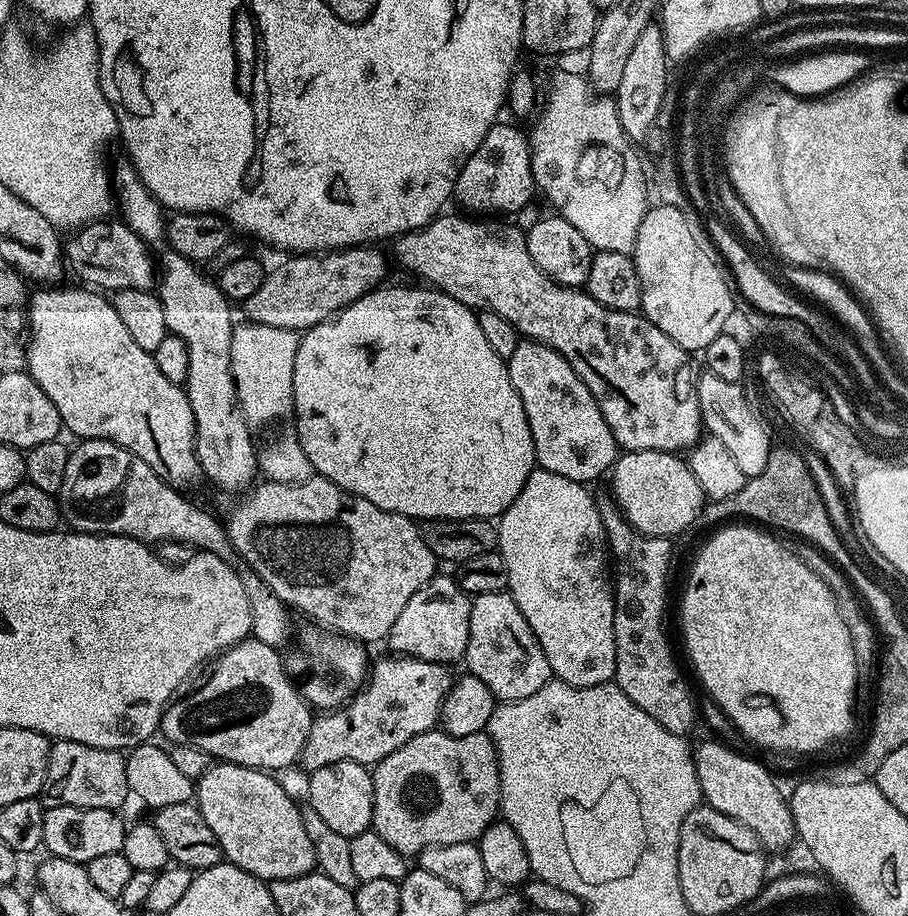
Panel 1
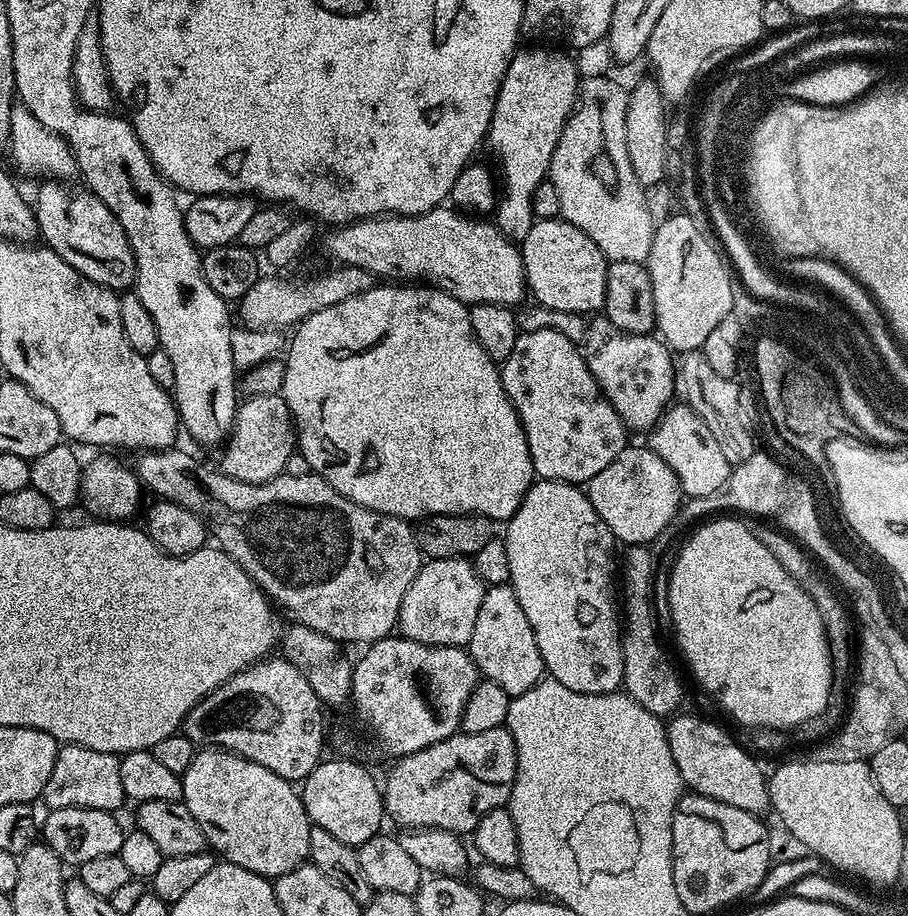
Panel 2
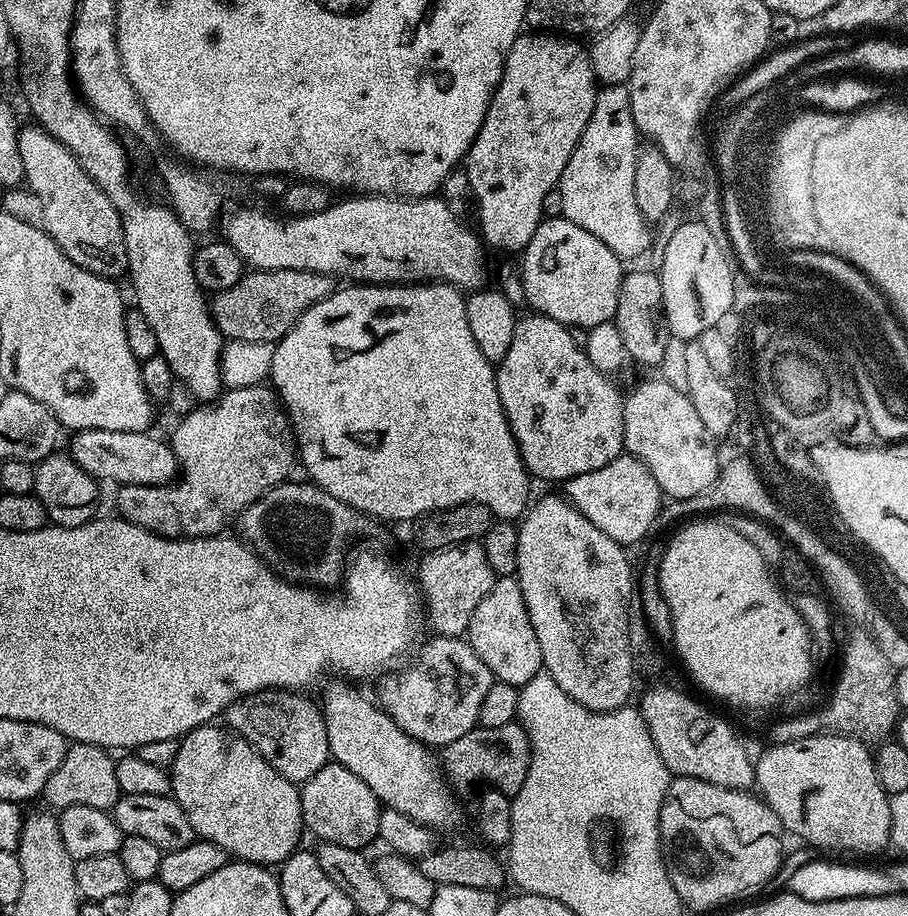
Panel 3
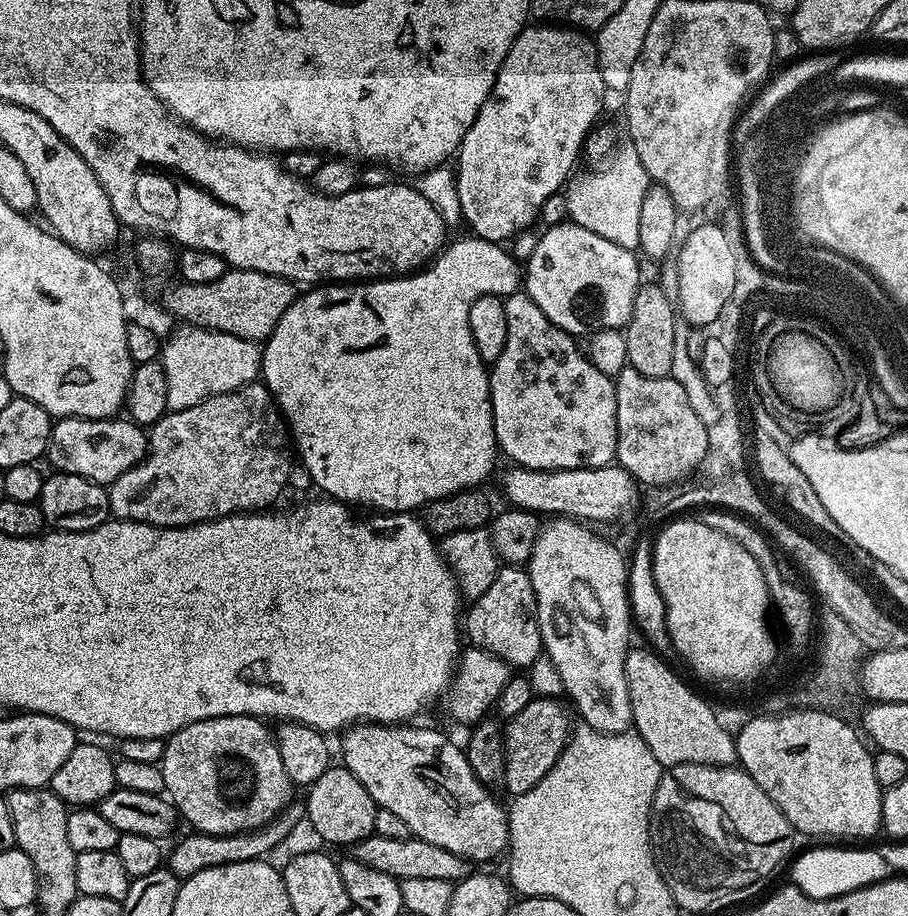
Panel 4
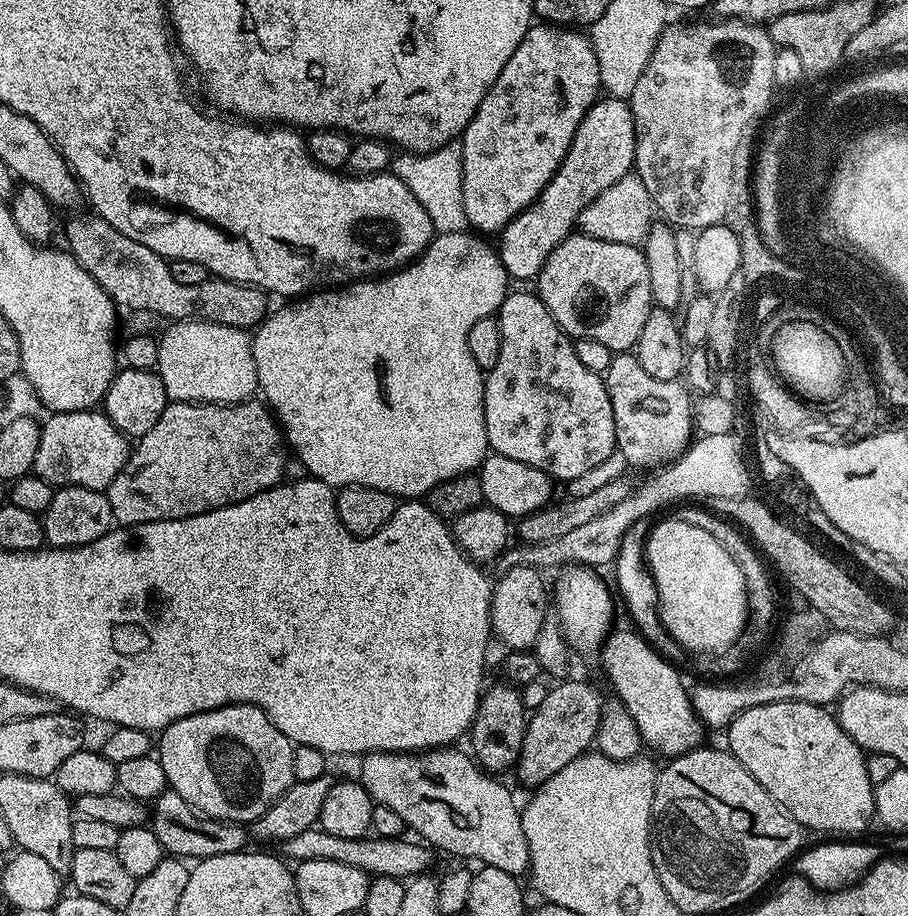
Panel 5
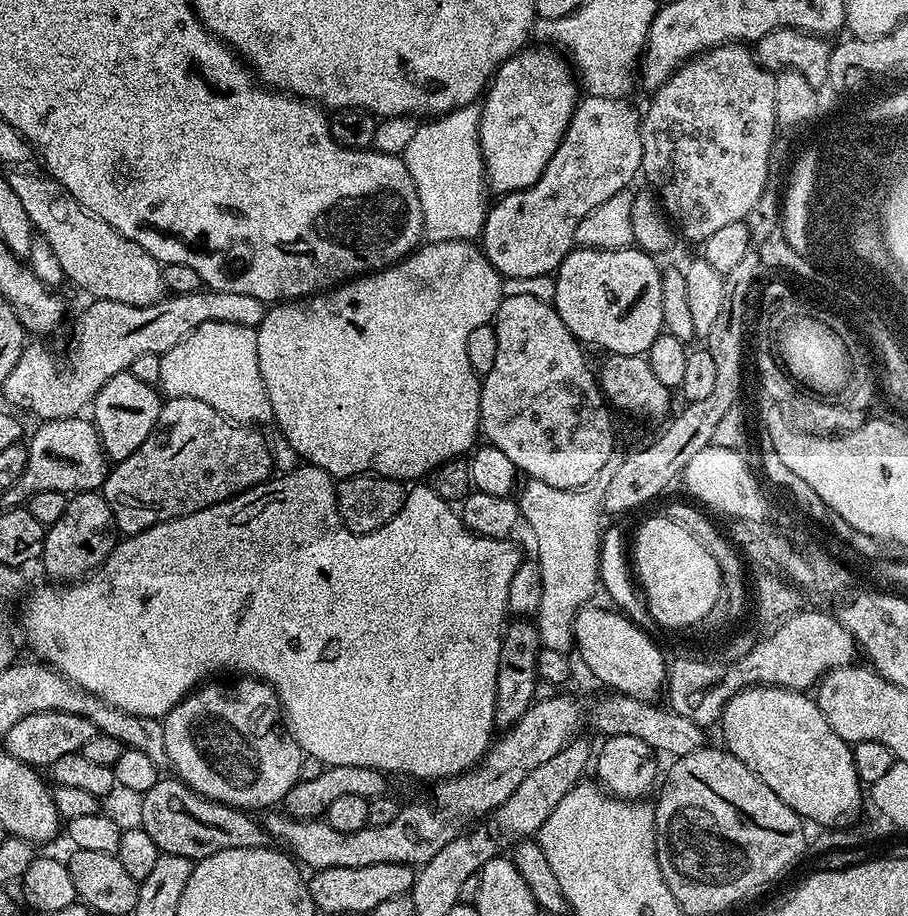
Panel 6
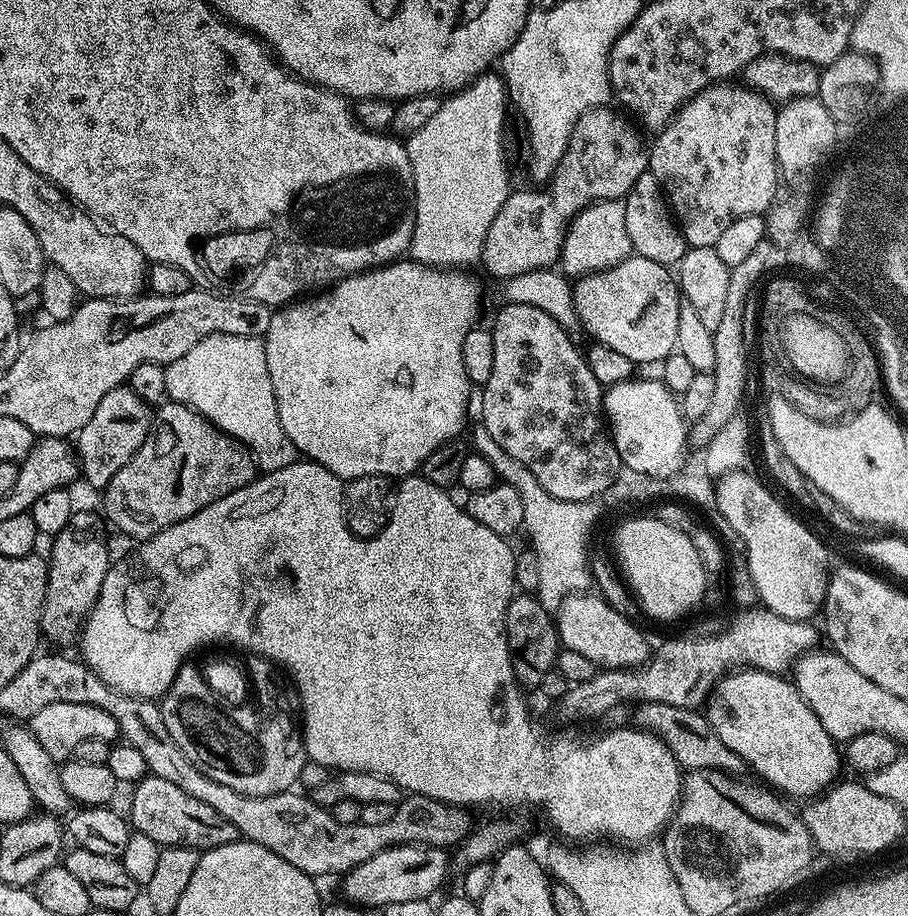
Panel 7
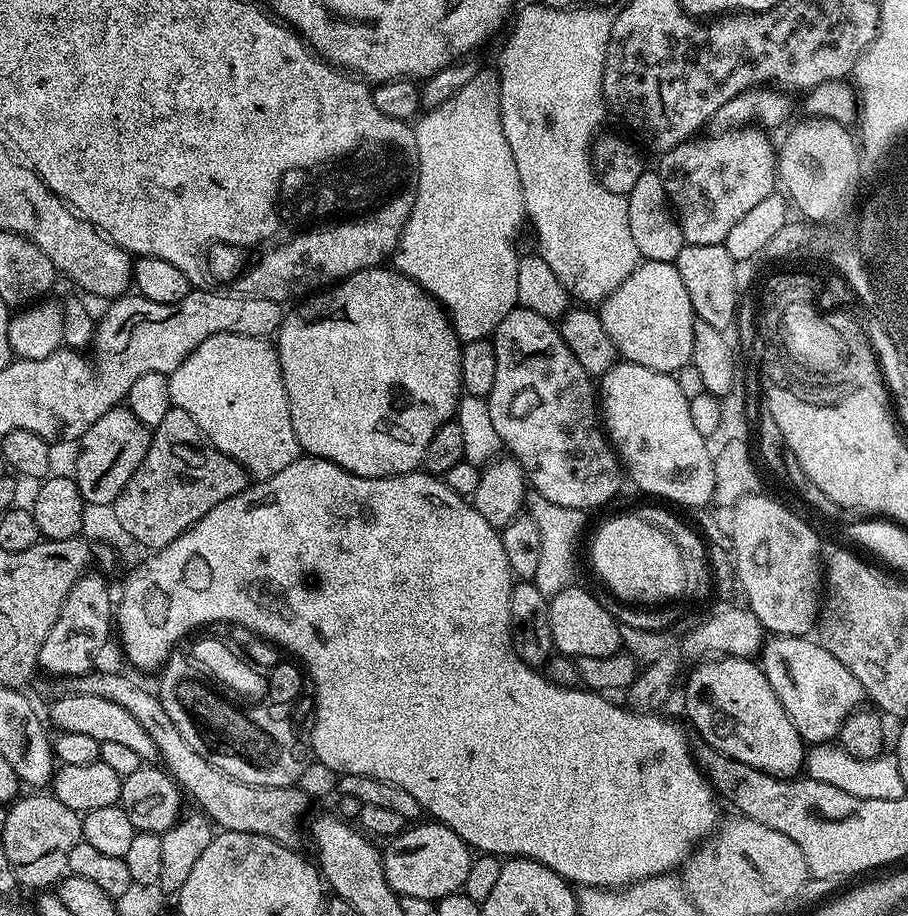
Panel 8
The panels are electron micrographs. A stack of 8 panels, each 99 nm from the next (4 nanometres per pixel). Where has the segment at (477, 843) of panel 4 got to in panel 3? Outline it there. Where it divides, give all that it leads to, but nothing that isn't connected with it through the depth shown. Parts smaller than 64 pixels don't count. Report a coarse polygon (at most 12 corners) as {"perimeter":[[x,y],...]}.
{"perimeter":[[340,678],[328,754],[384,808],[433,830],[460,804],[433,749]]}

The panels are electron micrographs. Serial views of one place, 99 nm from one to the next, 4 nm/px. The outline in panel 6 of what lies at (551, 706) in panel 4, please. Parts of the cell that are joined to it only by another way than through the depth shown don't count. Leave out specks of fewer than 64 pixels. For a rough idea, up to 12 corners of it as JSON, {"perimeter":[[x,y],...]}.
{"perimeter":[[608,694],[601,737],[633,736],[668,758],[705,747],[705,729],[671,707]]}

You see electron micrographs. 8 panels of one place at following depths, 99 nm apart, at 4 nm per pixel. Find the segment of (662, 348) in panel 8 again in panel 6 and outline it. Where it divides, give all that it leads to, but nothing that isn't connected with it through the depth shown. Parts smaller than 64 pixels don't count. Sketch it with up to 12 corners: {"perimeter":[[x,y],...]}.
{"perimeter":[[576,246],[554,307],[581,345],[644,356],[665,331],[662,268]]}

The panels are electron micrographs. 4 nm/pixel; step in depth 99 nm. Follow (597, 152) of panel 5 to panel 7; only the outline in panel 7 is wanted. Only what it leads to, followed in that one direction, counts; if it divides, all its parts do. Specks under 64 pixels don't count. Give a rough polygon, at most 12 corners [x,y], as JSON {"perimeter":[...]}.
{"perimeter":[[606,106],[580,116],[548,188],[514,190],[481,263],[507,280],[559,261],[573,217],[648,170]]}

